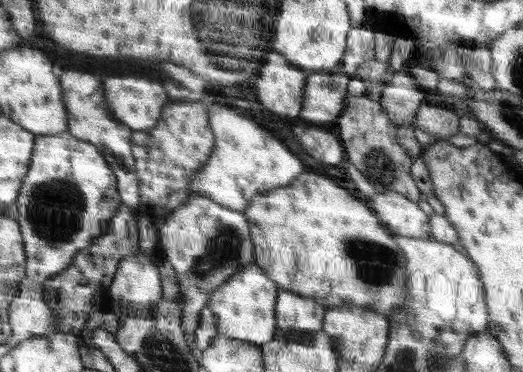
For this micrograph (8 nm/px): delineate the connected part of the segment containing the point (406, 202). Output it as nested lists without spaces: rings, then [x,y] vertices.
[[[395,192],[375,195],[371,201],[378,219],[387,225],[387,230],[395,231],[397,236],[430,237],[429,217],[417,206],[417,202]]]

